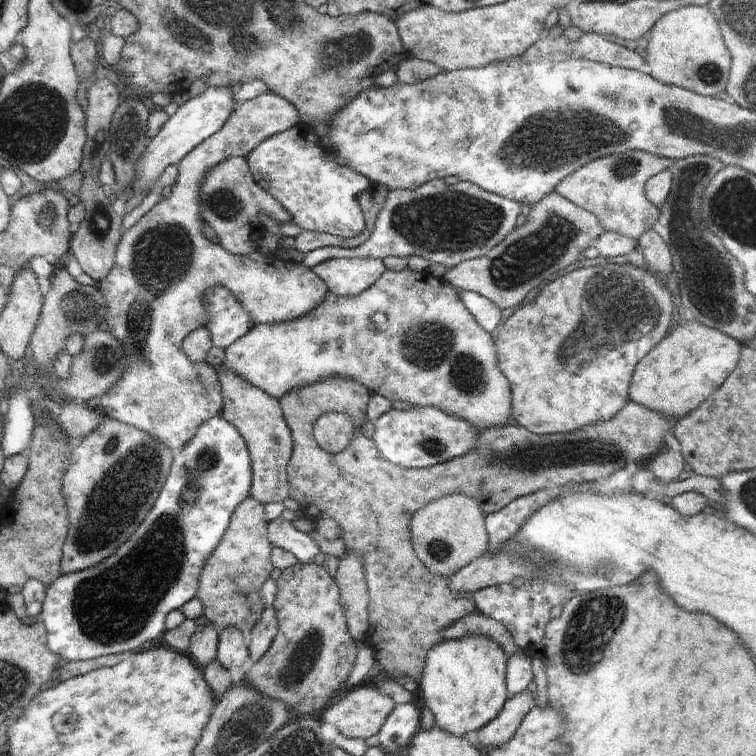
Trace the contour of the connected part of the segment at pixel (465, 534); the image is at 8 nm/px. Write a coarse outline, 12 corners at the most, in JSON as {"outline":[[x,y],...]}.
{"outline":[[431,500],[409,524],[416,556],[451,577],[487,550],[479,502]]}

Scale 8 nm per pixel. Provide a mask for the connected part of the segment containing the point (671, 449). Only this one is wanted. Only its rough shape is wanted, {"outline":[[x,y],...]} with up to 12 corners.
{"outline":[[678,439],[665,446],[647,467],[661,483],[678,481],[685,463]]}

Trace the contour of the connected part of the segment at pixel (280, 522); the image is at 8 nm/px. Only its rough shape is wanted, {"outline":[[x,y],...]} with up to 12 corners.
{"outline":[[282,516],[268,522],[273,547],[300,563],[321,551],[310,535]]}

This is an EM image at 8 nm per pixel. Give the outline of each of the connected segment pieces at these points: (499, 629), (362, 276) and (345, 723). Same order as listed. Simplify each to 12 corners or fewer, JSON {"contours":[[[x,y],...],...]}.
{"contours":[[[478,610],[441,630],[443,640],[493,638],[508,657],[520,649],[503,624]],[[381,259],[325,260],[312,270],[328,291],[354,296],[386,267]],[[368,683],[354,686],[321,720],[349,739],[378,734],[395,706]]]}

